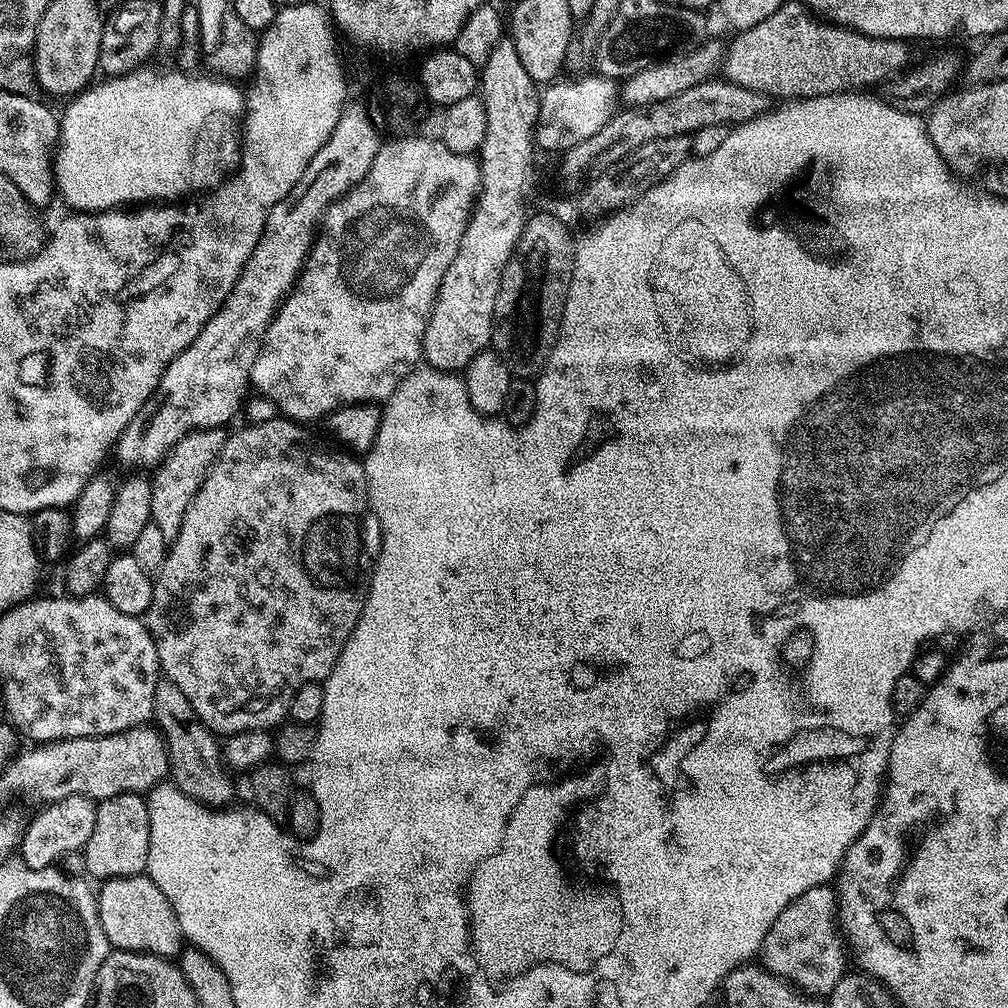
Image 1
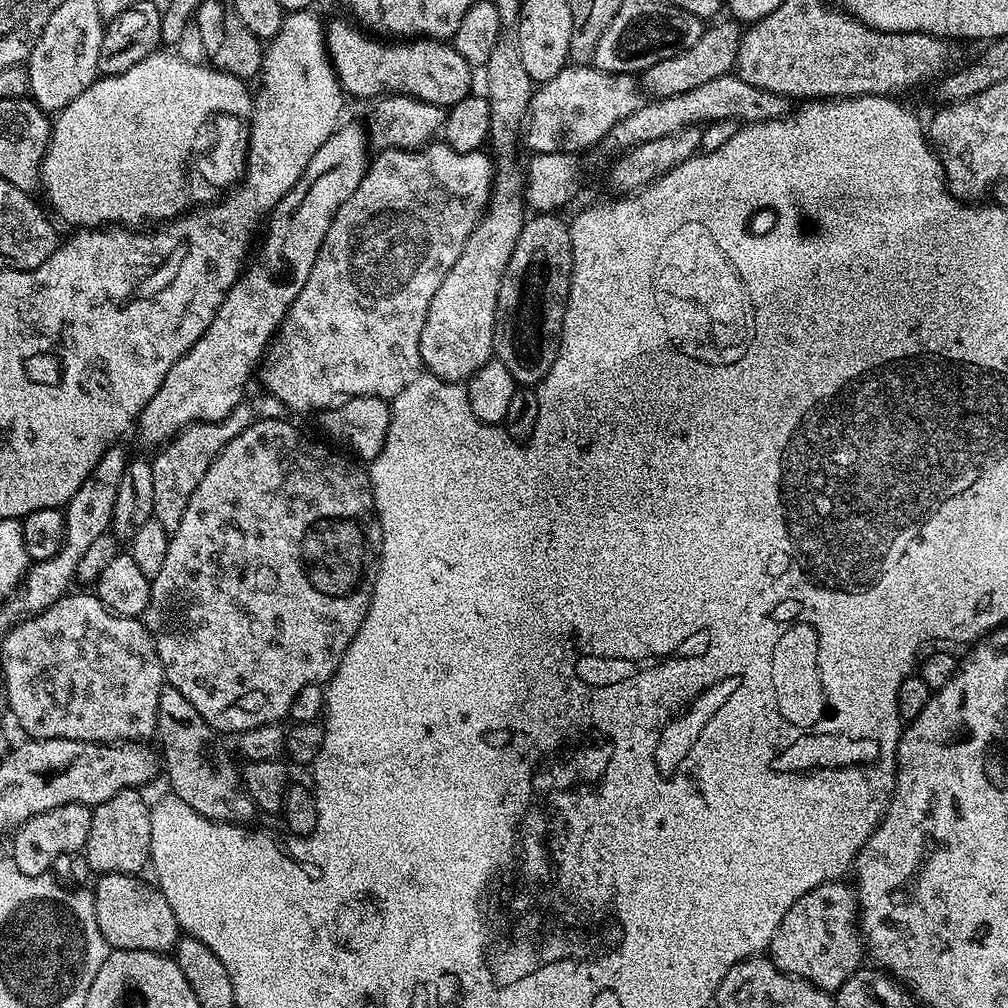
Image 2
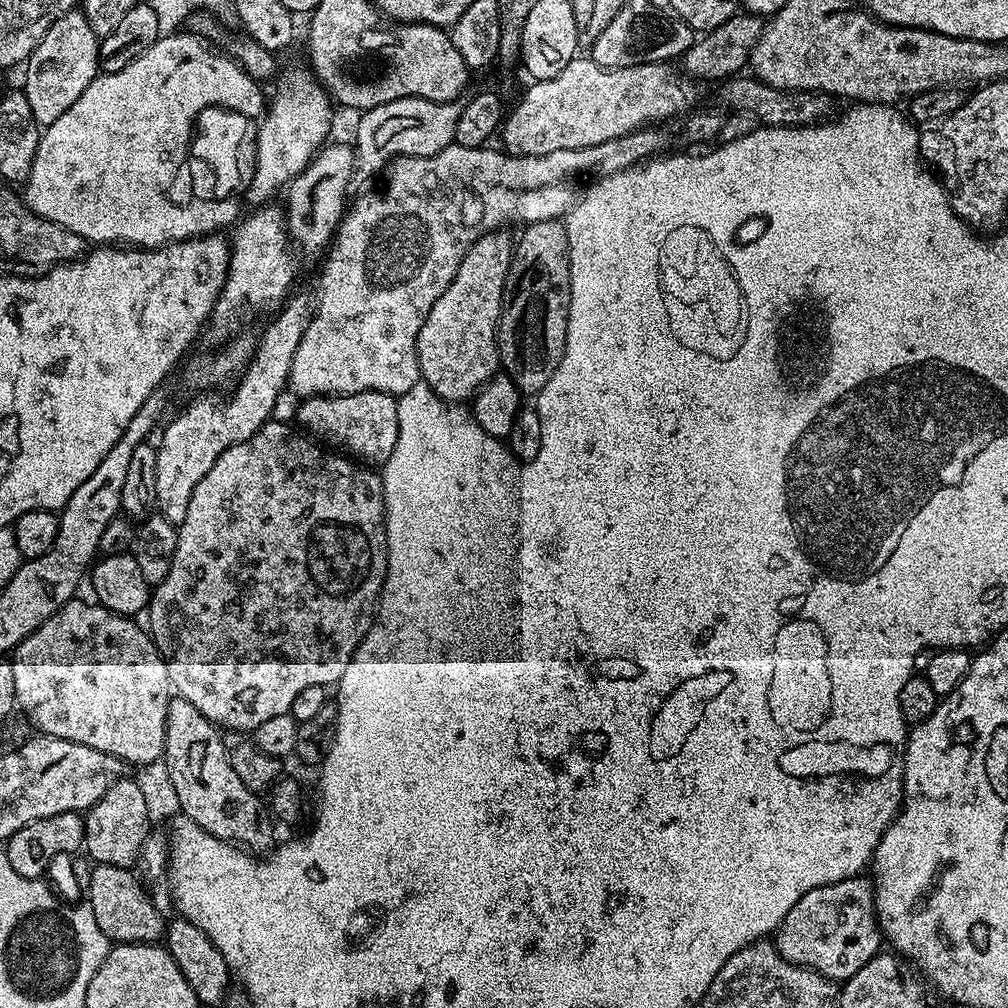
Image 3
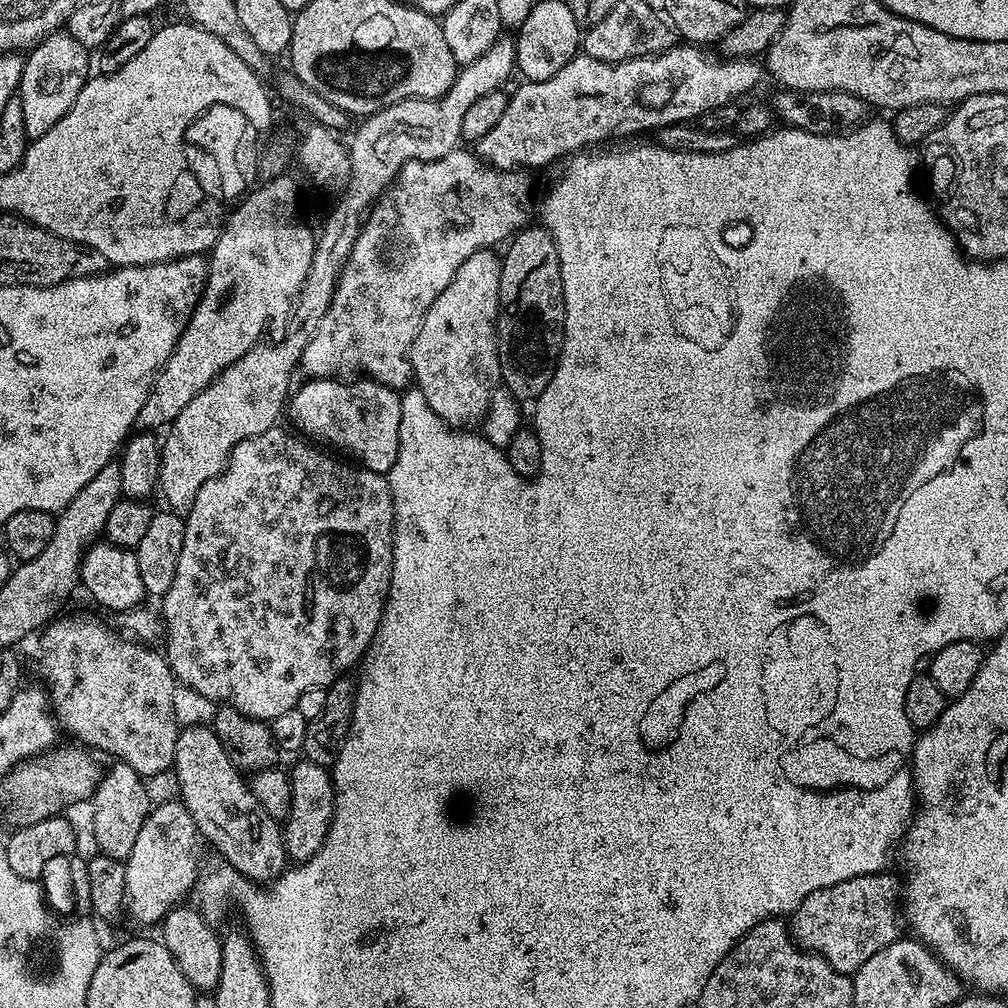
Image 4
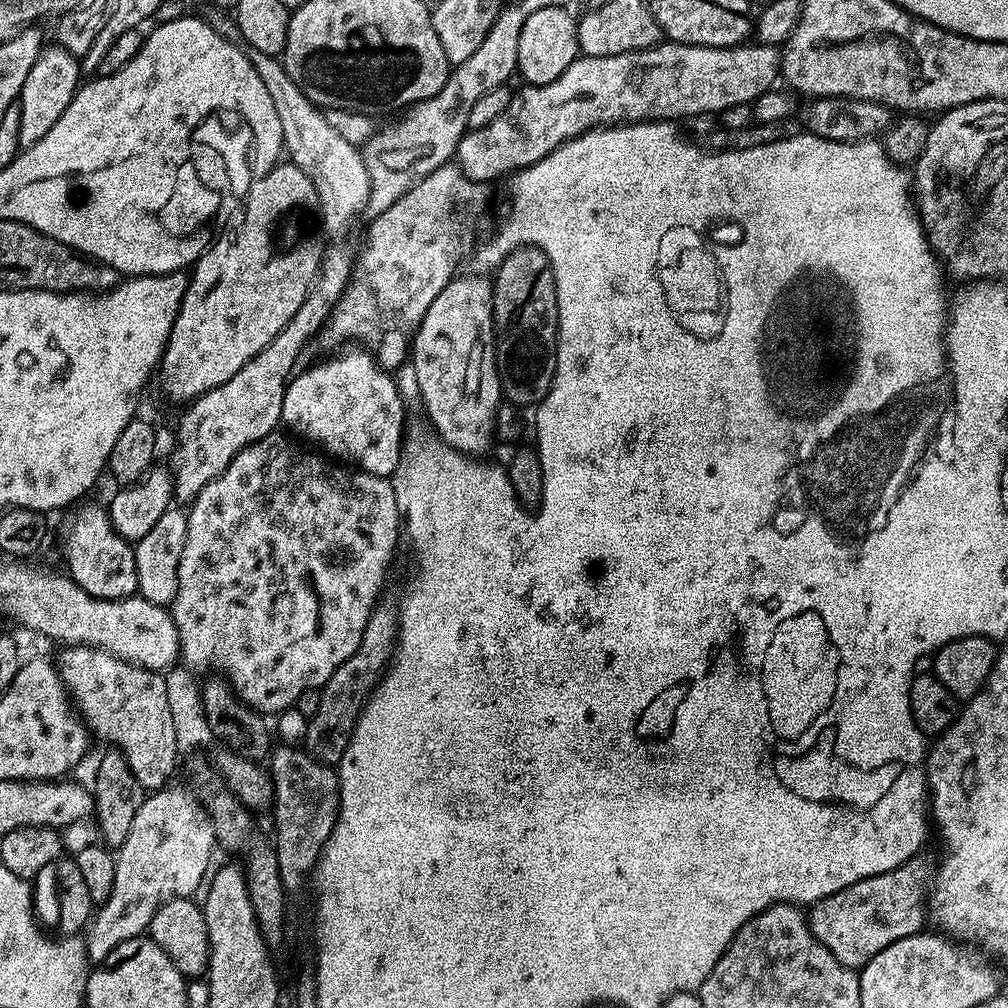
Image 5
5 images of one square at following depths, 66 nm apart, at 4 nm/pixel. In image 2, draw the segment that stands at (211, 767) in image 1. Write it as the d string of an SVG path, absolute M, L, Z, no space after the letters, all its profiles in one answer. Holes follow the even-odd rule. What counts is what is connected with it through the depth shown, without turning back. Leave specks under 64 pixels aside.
M165 685L157 695L154 722L156 733L166 753L166 780L191 807L200 809L207 817L250 820L255 814L255 801L242 790L239 769L230 765L218 734L198 715L186 697L172 685Z

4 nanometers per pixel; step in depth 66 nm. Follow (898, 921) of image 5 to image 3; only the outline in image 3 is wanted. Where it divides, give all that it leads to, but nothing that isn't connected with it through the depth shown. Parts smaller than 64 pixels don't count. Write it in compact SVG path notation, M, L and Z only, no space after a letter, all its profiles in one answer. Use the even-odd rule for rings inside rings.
M851 876L849 880L818 886L810 890L810 894L802 894L802 898L798 898L794 906L790 906L790 914L782 918L780 927L774 933L774 943L782 958L814 970L833 982L843 982L858 974L858 970L862 970L862 966L866 966L870 958L878 955L881 951L880 944L882 945L882 933L876 922L874 888L867 879L865 880L860 876Z

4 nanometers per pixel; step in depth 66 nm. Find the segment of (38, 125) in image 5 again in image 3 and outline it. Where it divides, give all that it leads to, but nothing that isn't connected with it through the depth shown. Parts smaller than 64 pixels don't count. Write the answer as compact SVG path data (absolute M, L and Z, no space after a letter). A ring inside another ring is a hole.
M61 11L46 30L42 42L26 61L22 91L30 102L30 110L37 124L47 126L58 122L74 102L90 86L90 82L101 71L100 40L88 25L83 11Z

